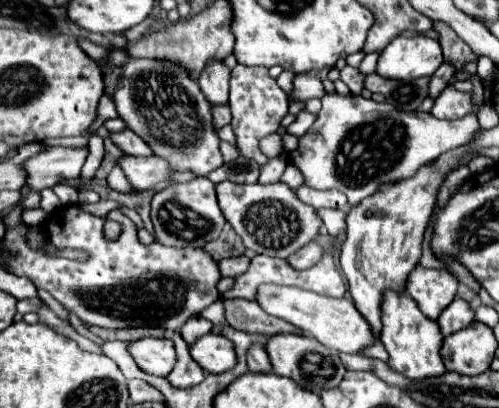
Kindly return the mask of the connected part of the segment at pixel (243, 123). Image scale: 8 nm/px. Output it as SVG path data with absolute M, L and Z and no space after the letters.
M237 64L231 72L231 92L229 92L229 106L231 106L231 126L237 138L237 148L243 158L255 160L259 166L267 162L265 154L259 150L259 140L277 132L281 118L287 114L287 94L277 86L277 82L267 74L267 68L245 68Z

